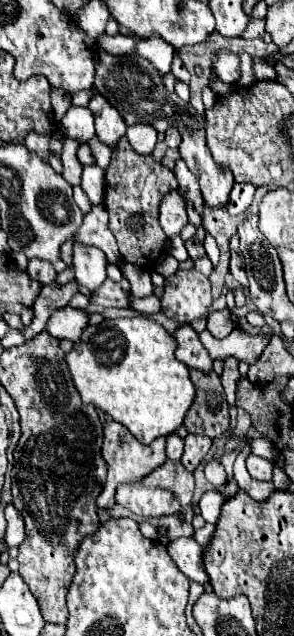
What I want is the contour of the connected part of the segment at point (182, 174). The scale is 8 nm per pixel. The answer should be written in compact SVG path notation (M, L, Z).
M182 160L176 162L174 174L176 174L178 184L180 184L180 194L182 194L184 198L192 200L194 206L196 206L196 210L200 212L200 204L204 204L204 200L202 200L202 196L200 196L200 188L198 188L196 176L188 170L188 166L186 166Z

